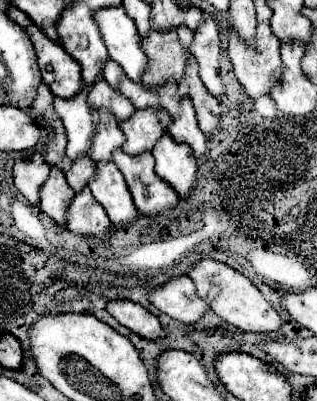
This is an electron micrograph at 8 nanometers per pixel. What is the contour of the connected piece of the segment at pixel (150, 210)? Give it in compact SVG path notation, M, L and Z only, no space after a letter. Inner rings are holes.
M114 150L114 164L124 174L128 190L134 198L134 206L142 216L166 214L180 202L176 192L154 172L154 156L144 152L140 156L128 156L122 150Z

